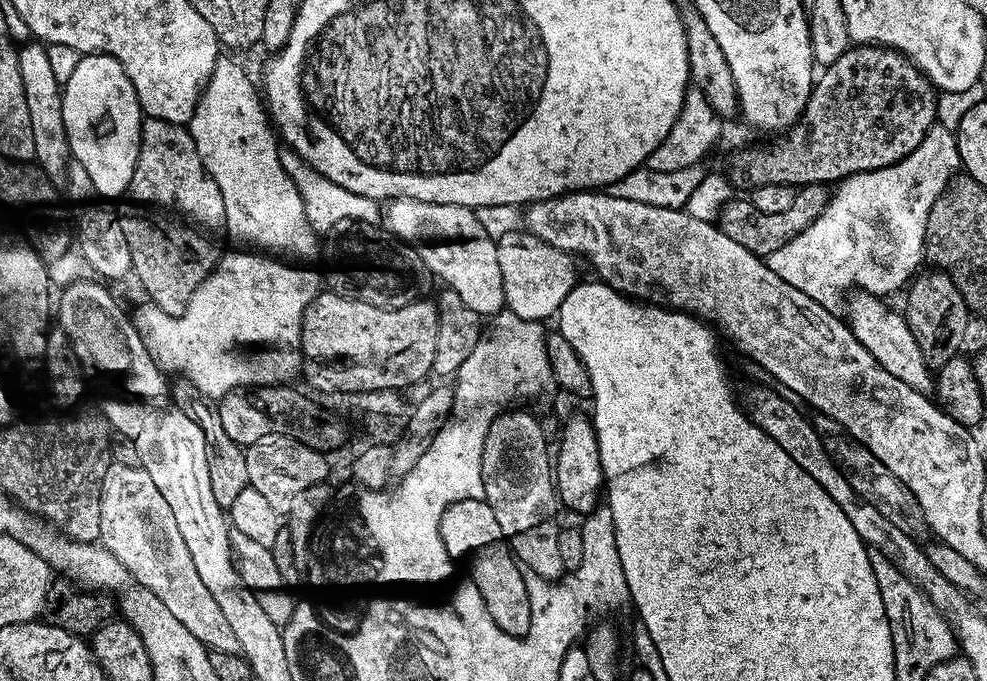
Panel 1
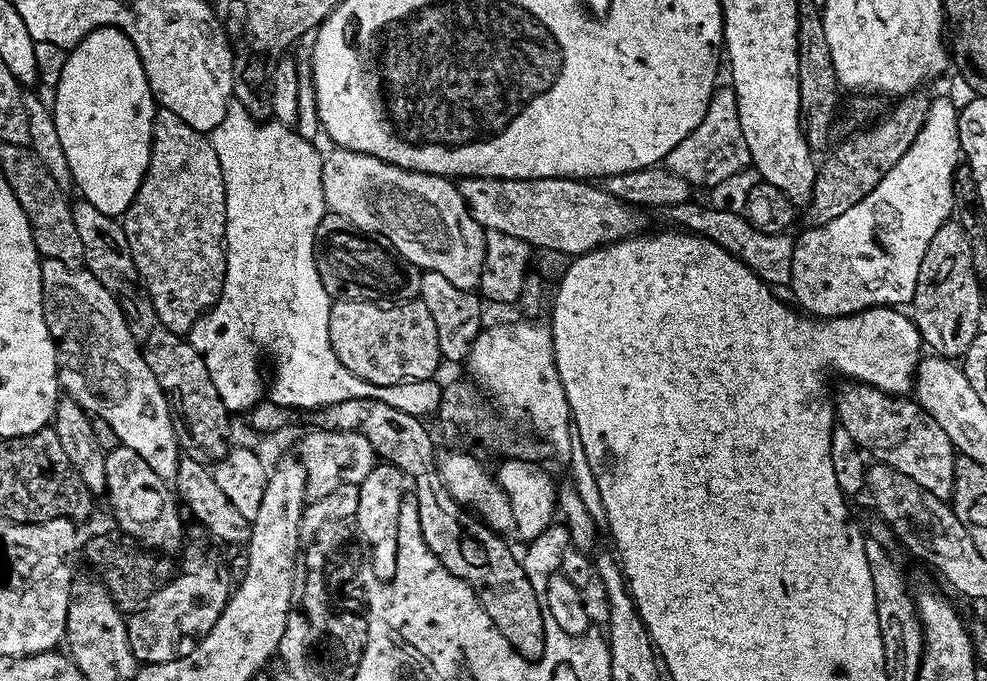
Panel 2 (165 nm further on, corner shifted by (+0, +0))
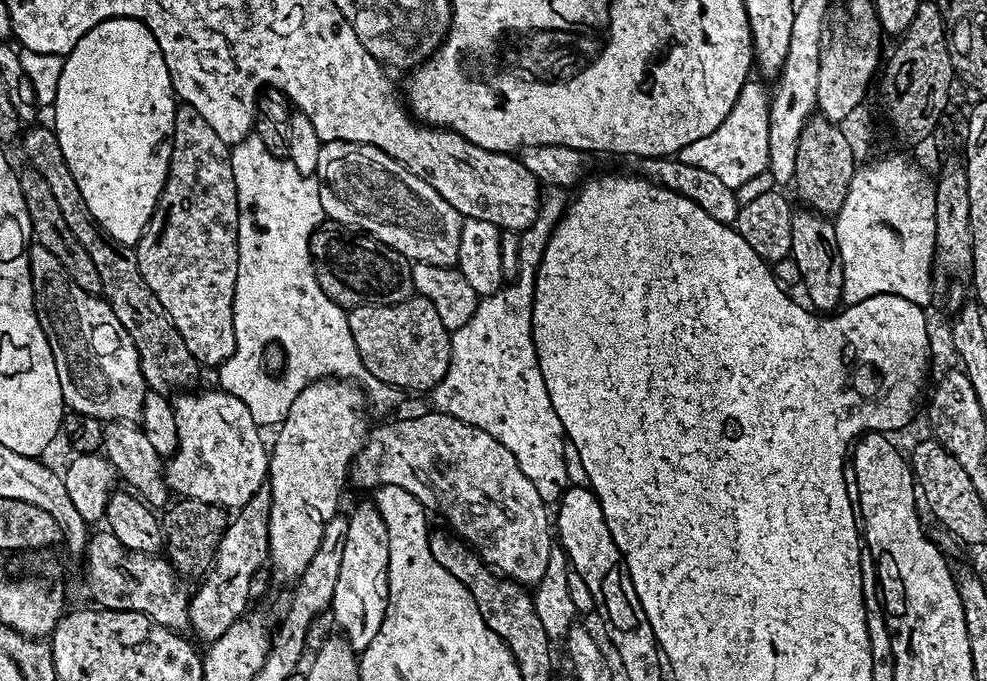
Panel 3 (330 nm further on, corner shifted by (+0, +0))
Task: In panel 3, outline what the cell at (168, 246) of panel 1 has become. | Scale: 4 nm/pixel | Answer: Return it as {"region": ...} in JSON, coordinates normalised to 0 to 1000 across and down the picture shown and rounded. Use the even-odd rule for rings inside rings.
{"region":[[[183,151],[179,157],[178,172],[176,173],[176,203],[174,204],[174,231],[172,232],[170,260],[164,273],[160,302],[156,308],[148,338],[142,342],[142,354],[136,363],[140,396],[144,402],[148,420],[152,420],[156,438],[160,438],[160,443],[164,443],[164,455],[168,455],[168,461],[172,467],[172,473],[176,473],[180,490],[184,490],[184,502],[188,502],[193,520],[197,520],[197,526],[205,537],[211,537],[211,535],[216,535],[216,537],[225,536],[233,526],[233,520],[237,520],[237,426],[241,414],[242,313],[241,285],[237,273],[237,250],[235,248],[235,226],[232,213],[227,211],[225,203],[221,203],[221,197],[217,197],[217,185],[213,185],[209,179],[209,173],[205,173],[205,167],[201,167],[201,162],[197,162],[197,156]]]}

